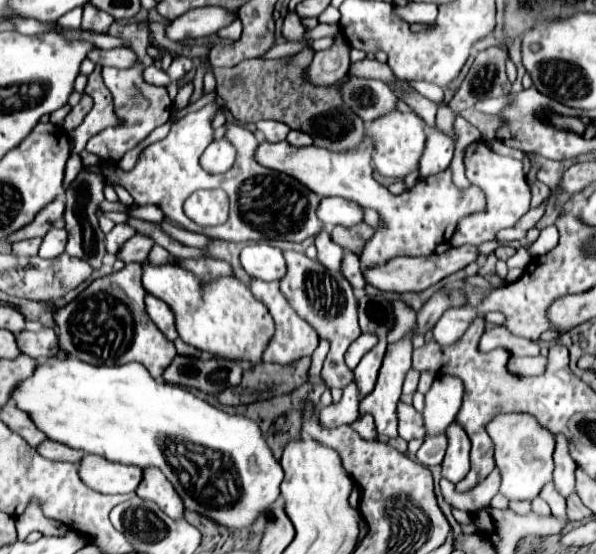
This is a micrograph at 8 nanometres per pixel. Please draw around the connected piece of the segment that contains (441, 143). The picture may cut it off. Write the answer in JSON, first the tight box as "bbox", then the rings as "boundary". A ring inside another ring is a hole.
{"bbox":[419,130,455,178],"boundary":[[[429,130],[427,134],[427,148],[419,164],[419,174],[425,178],[429,174],[437,174],[445,168],[449,168],[455,152],[455,142],[437,130]]]}

